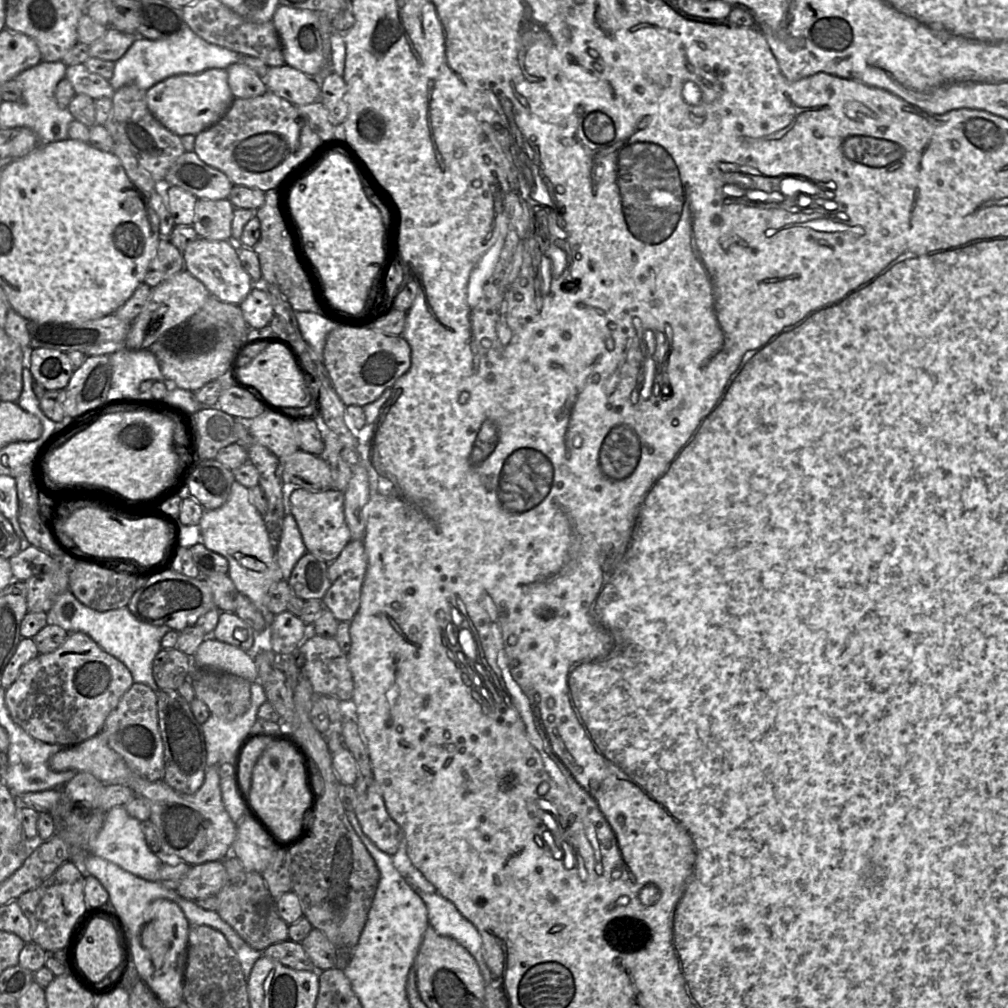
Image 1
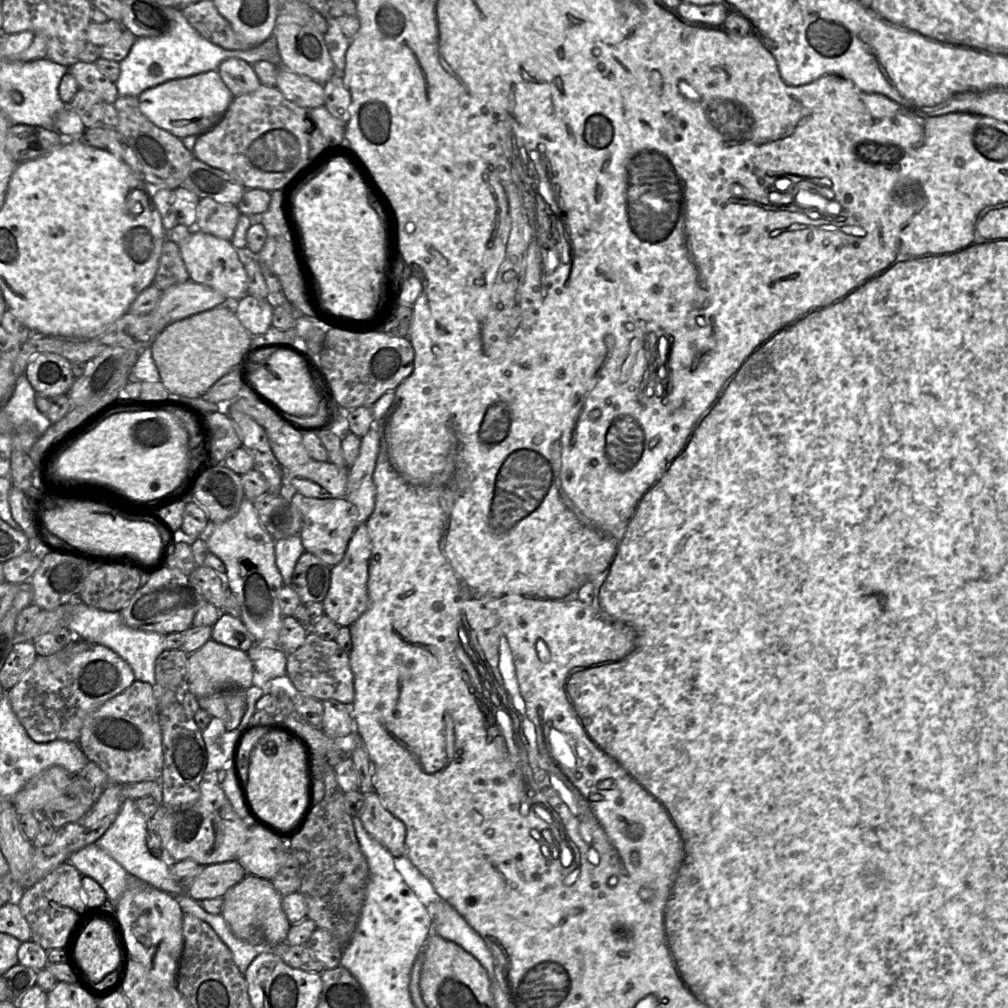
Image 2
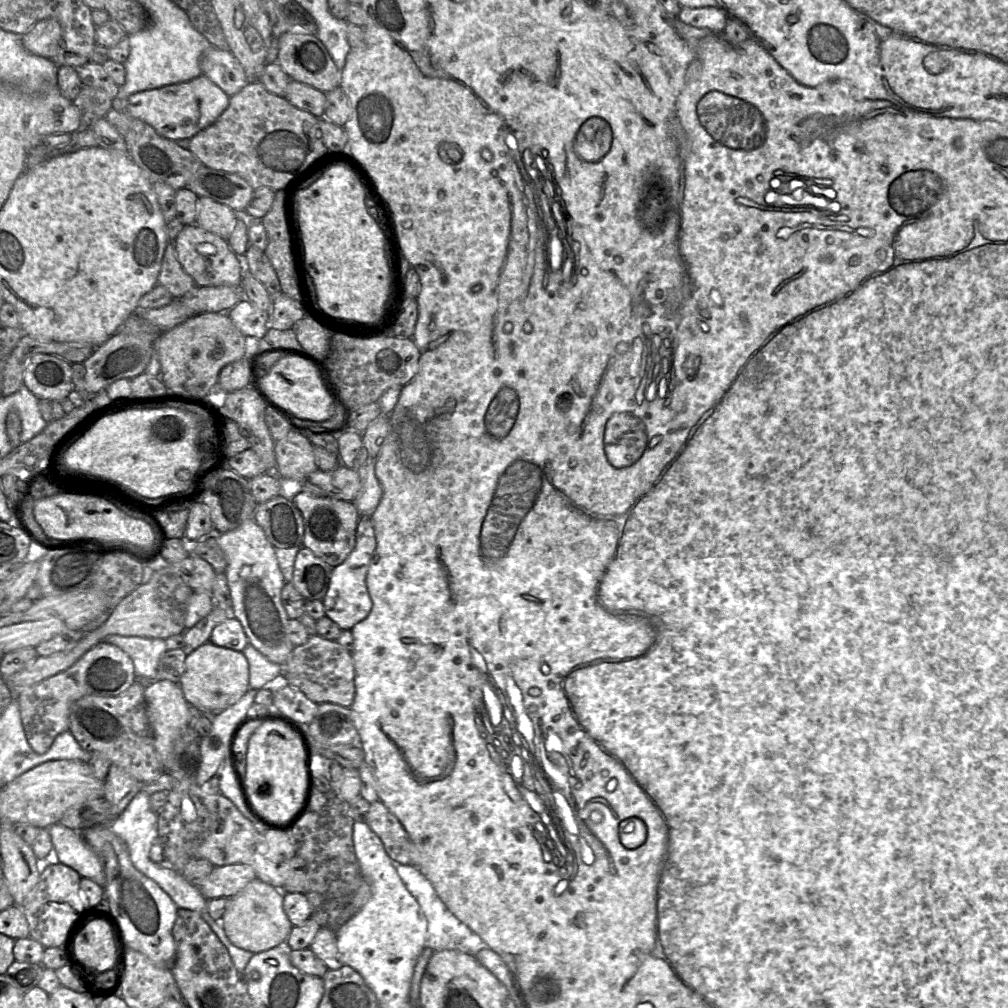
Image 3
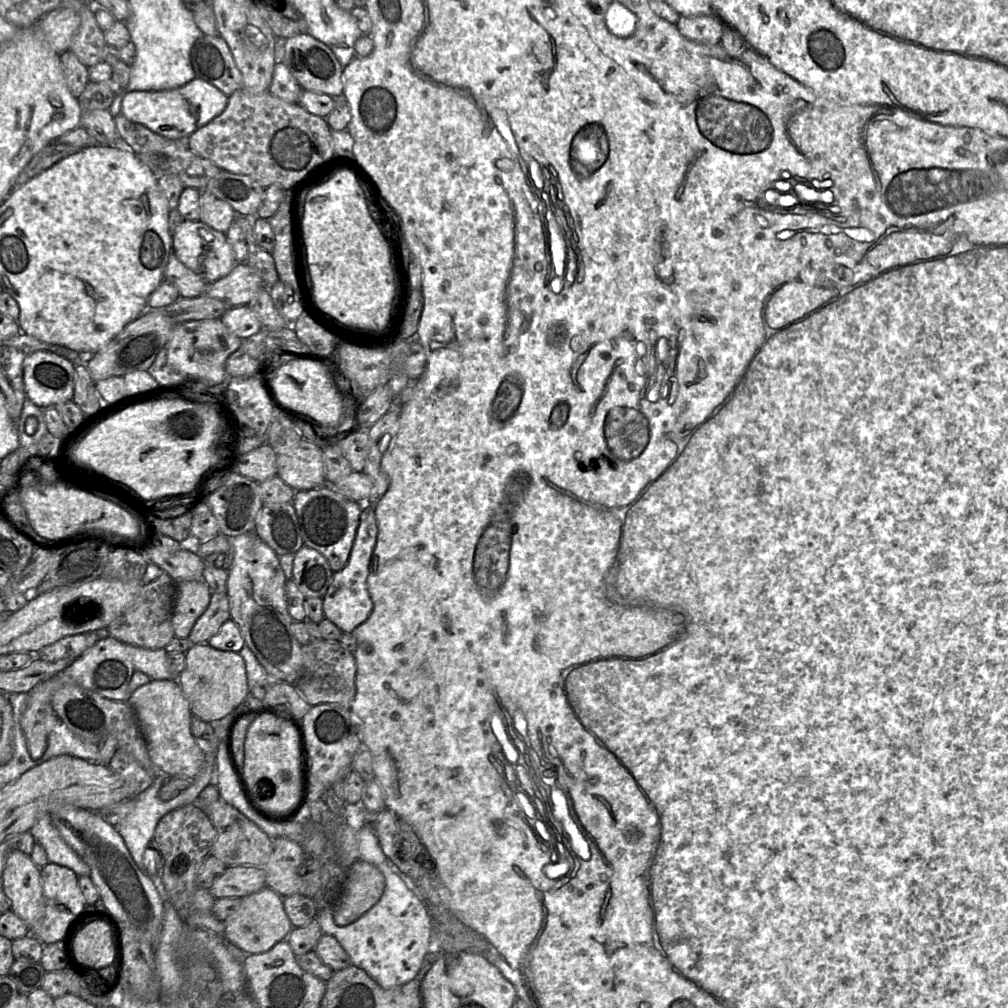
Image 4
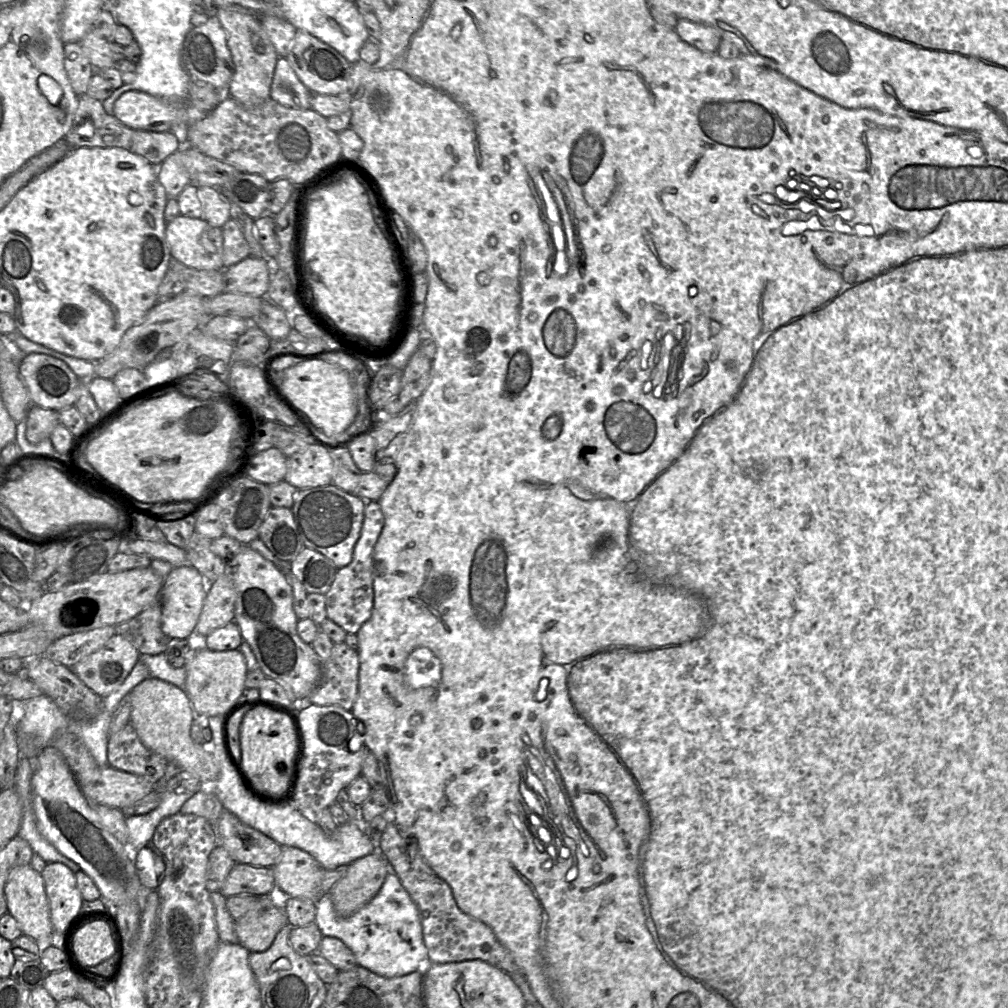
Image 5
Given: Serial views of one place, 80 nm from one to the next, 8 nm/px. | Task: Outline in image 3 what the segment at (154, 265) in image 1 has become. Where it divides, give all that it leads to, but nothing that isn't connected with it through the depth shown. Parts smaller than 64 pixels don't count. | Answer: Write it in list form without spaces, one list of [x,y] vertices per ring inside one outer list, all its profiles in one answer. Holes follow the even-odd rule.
[[[170,241],[165,248],[158,284],[166,287],[173,298],[182,298],[196,286],[192,277],[179,263],[173,241]]]

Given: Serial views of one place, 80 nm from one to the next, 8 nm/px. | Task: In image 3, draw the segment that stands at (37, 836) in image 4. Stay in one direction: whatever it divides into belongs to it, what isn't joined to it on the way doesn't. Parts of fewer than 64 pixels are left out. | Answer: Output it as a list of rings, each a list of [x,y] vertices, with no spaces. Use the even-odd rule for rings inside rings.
[[[59,823],[48,828],[53,844],[51,859],[74,869],[81,877],[89,878],[102,886],[105,874],[98,855],[85,844],[79,831],[66,828]]]

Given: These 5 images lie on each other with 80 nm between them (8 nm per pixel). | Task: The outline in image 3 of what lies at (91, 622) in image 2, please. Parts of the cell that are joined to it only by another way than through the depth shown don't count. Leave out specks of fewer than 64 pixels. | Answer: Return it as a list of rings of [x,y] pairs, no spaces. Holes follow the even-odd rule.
[[[112,634],[107,636],[104,642],[119,647],[129,655],[137,678],[147,681],[157,680],[158,663],[167,650],[165,640]]]

